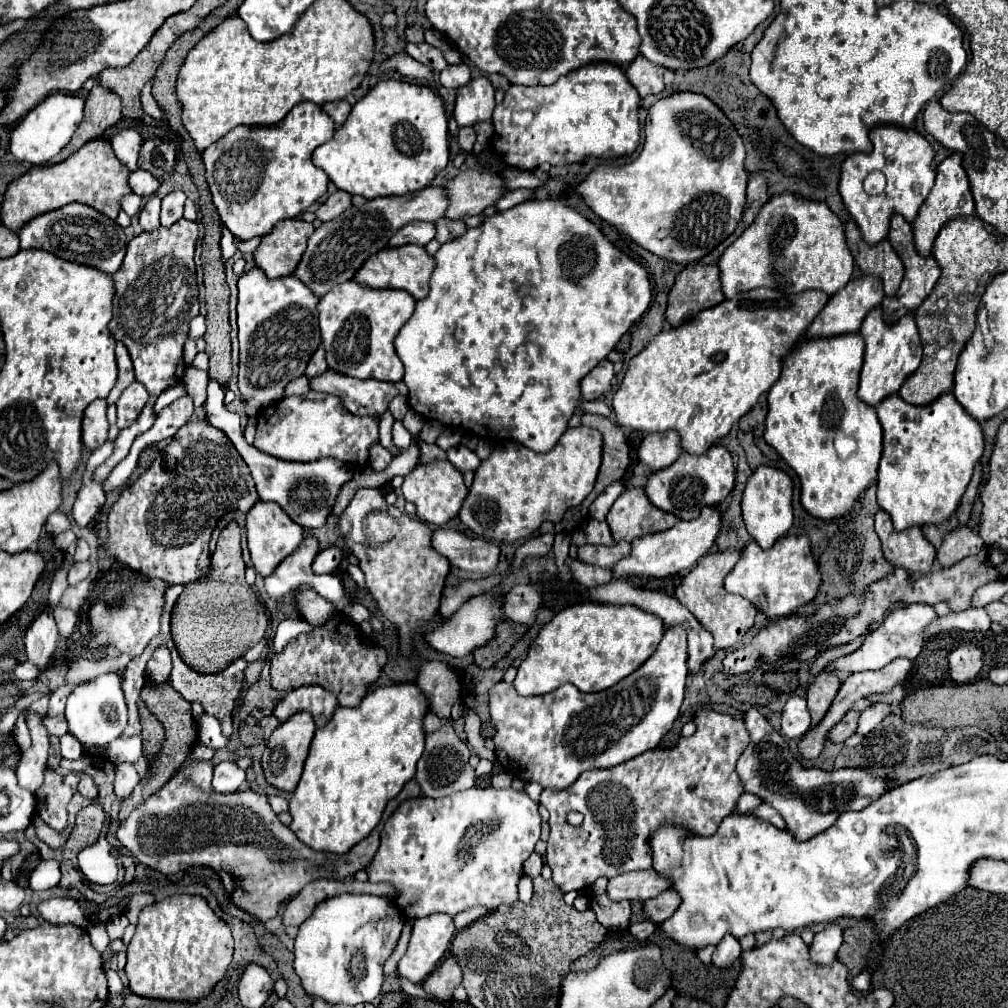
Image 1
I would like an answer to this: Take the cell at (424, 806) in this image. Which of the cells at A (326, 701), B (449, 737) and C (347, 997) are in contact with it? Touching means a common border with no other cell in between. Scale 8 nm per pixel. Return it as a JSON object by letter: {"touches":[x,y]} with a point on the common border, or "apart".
{"A":"apart","B":{"touches":[448,794]},"C":{"touches":[399,909]}}

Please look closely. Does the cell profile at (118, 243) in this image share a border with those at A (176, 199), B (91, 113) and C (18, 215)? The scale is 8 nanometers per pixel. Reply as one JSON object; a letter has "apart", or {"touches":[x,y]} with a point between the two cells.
{"A":"apart","B":"apart","C":{"touches":[65,205]}}

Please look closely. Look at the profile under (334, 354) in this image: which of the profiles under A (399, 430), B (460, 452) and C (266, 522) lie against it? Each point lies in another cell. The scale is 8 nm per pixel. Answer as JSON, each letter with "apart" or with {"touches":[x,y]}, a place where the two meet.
{"A":"apart","B":"apart","C":"apart"}

